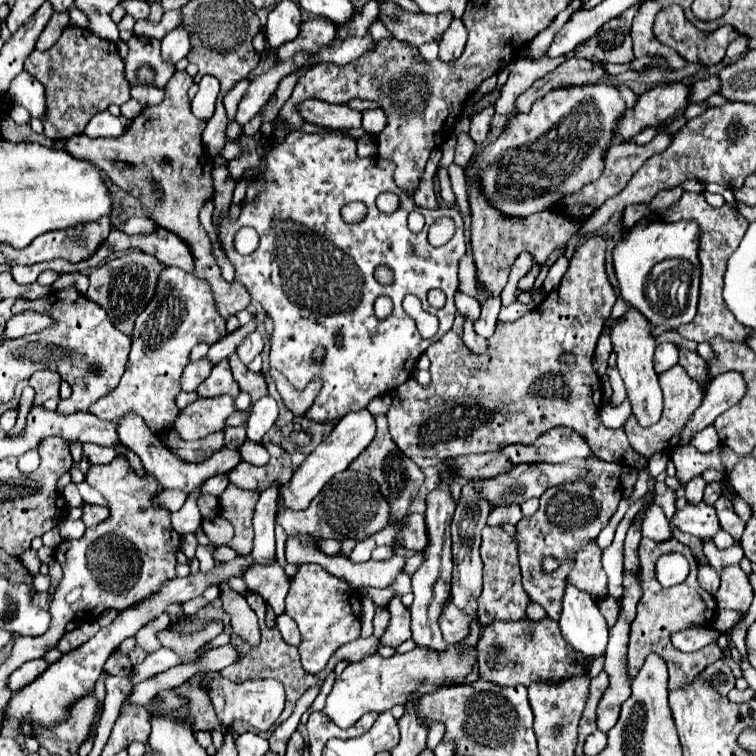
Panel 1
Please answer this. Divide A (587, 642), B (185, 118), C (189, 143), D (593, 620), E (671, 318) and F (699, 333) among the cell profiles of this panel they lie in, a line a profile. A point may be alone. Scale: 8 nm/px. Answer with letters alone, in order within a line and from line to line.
A D
B C
E
F

